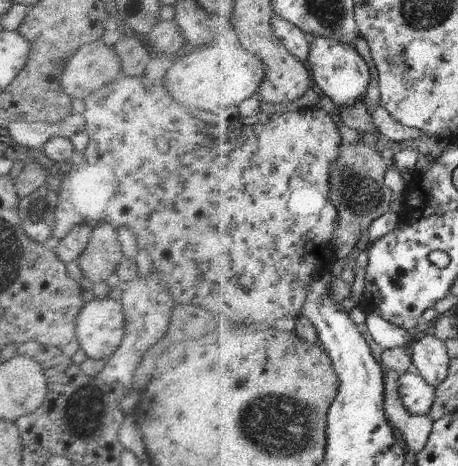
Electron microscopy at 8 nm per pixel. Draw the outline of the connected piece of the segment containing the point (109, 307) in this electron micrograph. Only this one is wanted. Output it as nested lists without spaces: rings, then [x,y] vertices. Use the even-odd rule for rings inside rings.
[[[95,298],[79,312],[75,330],[88,359],[108,360],[122,342],[125,316],[121,300]]]

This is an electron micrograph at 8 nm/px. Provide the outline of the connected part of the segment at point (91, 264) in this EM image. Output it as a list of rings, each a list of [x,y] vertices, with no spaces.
[[[108,223],[95,228],[77,260],[83,276],[92,283],[107,282],[121,265],[123,254],[115,228]]]

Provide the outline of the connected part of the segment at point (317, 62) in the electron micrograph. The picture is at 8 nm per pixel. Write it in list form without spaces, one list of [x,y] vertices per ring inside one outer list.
[[[316,37],[312,43],[309,64],[317,86],[326,94],[327,104],[331,107],[353,107],[370,90],[371,66],[352,45],[332,40],[330,37]]]

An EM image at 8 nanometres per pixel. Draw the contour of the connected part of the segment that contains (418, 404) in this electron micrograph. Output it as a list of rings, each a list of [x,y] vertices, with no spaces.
[[[415,369],[403,375],[399,383],[406,408],[415,415],[430,415],[437,399],[437,388]]]

